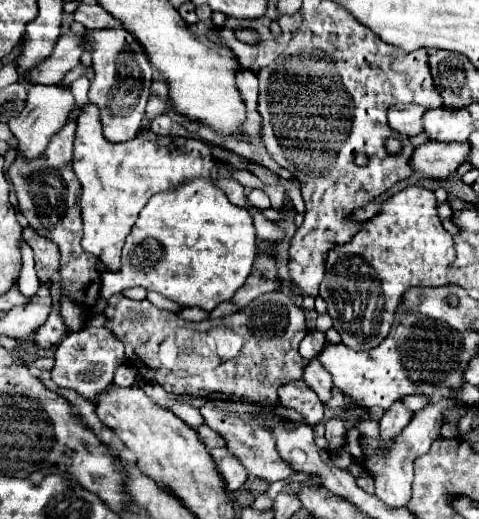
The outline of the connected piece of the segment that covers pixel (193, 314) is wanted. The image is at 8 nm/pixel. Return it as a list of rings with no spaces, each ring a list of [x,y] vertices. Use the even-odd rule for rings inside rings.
[[[186,307],[180,311],[180,317],[184,317],[186,321],[204,321],[208,317],[206,311],[202,309],[194,309],[194,307]]]

